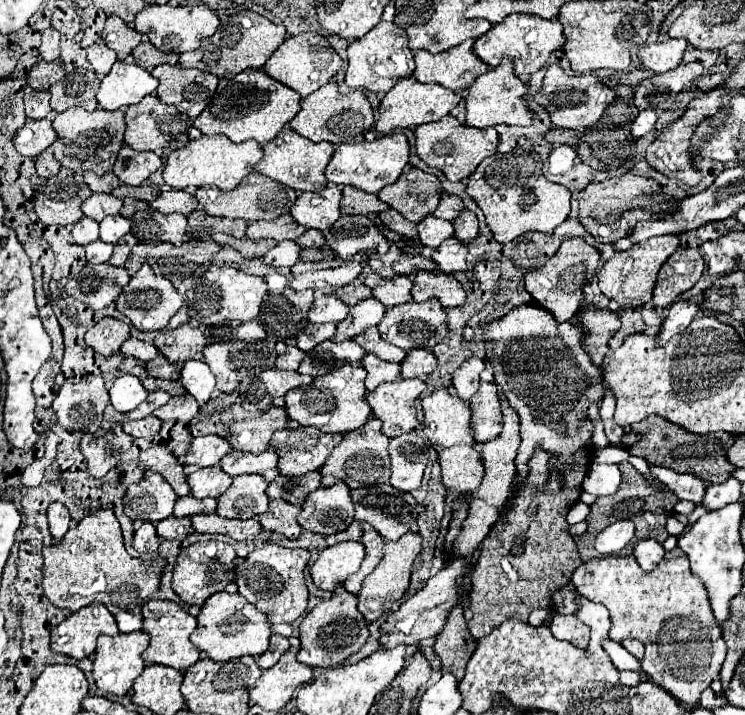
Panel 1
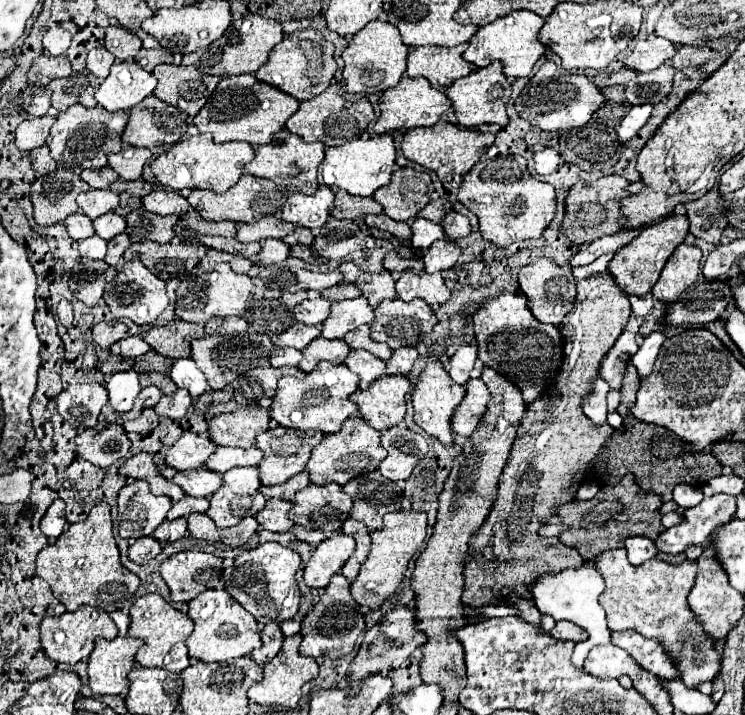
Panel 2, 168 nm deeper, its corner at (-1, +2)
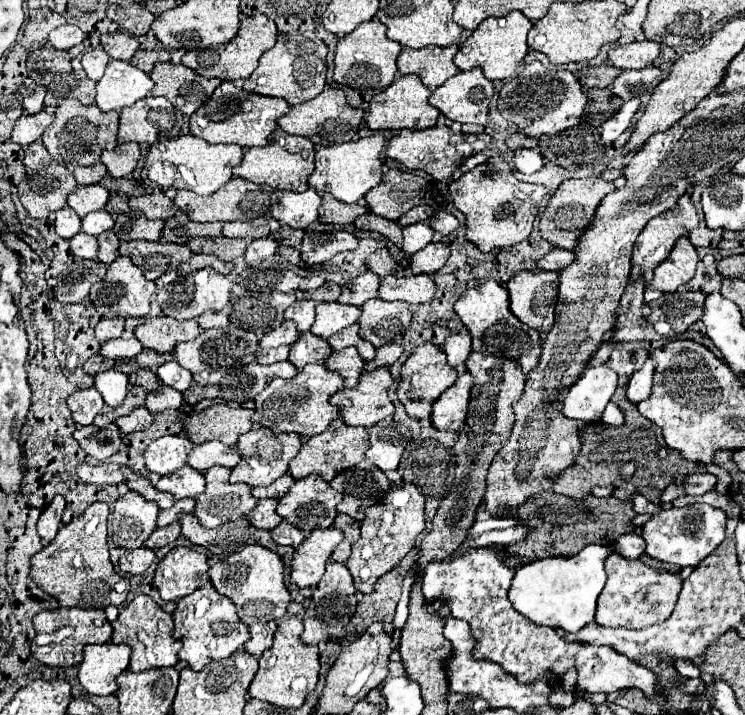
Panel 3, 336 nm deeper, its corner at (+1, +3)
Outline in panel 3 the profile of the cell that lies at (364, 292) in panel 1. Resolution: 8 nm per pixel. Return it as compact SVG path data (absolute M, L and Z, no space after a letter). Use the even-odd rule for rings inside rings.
M326 282L324 286L320 286L318 290L312 290L312 292L304 292L306 298L314 300L314 302L332 302L332 300L338 300L342 288L334 282Z

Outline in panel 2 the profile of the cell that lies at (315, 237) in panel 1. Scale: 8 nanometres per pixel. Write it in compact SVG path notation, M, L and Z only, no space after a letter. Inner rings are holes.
M298 227L292 235L288 235L288 237L284 237L284 243L288 243L288 245L296 245L296 243L300 243L300 245L310 245L312 243L312 231L310 229L304 229L304 227Z

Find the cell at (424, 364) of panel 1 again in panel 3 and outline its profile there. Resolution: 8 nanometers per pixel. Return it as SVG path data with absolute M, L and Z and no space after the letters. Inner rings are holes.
M390 344L390 346L382 346L376 352L376 358L372 362L366 364L366 370L376 370L376 368L390 368L400 356L402 356L404 348L400 344Z

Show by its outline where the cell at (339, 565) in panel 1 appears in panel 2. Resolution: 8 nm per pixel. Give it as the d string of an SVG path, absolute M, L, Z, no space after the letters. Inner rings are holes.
M334 533L326 537L304 565L304 581L308 587L326 587L330 577L340 571L344 561L352 555L356 541L350 535Z

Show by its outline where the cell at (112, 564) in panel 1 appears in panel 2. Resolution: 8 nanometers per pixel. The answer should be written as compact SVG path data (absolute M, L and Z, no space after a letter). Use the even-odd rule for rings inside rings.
M108 503L94 505L86 521L68 525L54 543L46 545L36 557L36 573L48 581L54 597L62 601L66 611L76 611L82 605L92 605L106 613L126 609L140 587L140 579L120 563Z

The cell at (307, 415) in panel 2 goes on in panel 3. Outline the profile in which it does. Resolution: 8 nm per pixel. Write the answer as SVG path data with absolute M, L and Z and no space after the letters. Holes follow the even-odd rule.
M308 364L292 380L274 378L266 390L262 390L254 402L256 410L252 416L252 422L262 424L274 432L296 432L304 438L310 438L314 434L322 434L332 420L340 418L340 408L330 402L332 394L344 388L342 376L328 370L324 364Z

